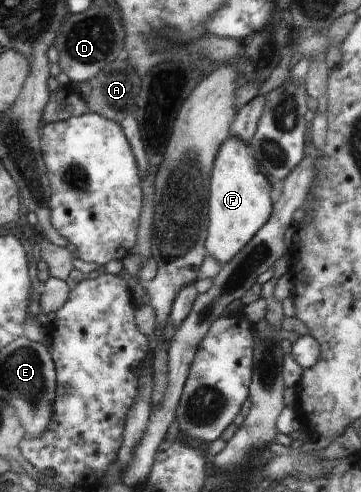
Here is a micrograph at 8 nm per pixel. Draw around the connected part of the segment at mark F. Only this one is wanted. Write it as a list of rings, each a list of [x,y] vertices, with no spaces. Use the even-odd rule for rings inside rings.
[[[231,137],[221,145],[211,178],[209,234],[206,239],[206,249],[215,260],[221,264],[229,262],[271,218],[273,204],[277,202],[277,198],[273,198],[274,182],[255,158],[251,141]]]

